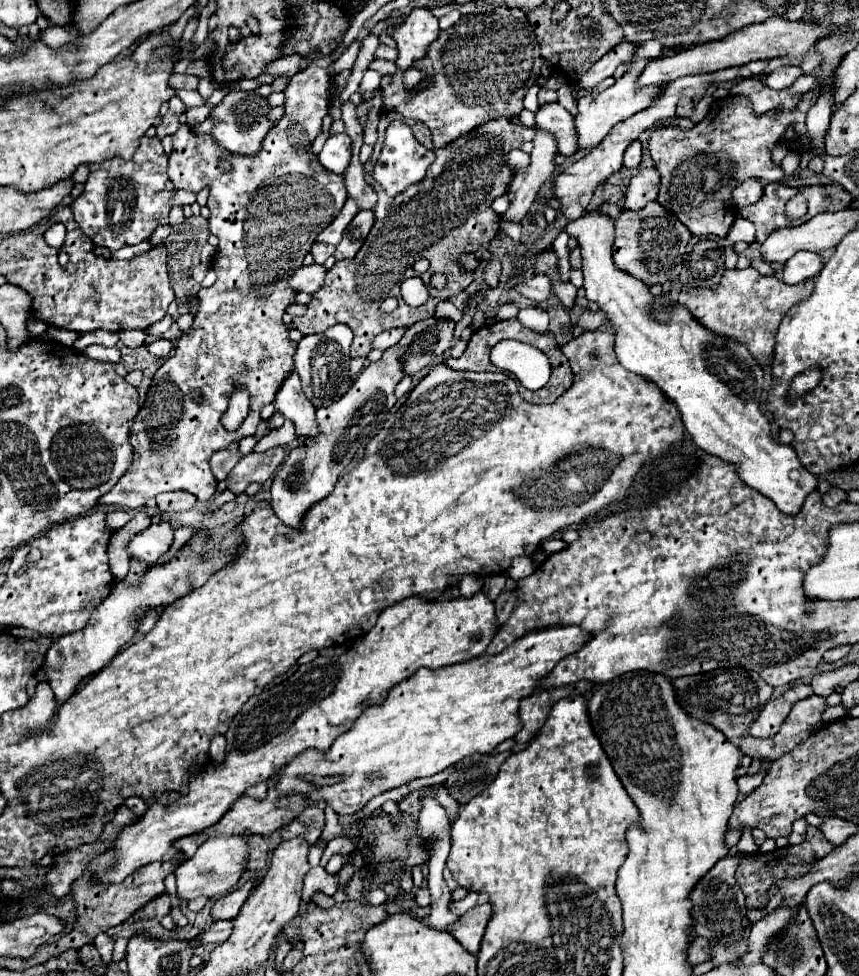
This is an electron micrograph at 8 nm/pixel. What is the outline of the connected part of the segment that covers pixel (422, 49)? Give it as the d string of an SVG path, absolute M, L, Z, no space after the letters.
M427 7L413 9L399 25L389 25L387 33L397 41L399 69L409 69L415 59L427 53L427 47L439 35L439 21Z

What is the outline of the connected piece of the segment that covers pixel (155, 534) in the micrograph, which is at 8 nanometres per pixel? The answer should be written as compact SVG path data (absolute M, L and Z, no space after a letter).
M151 523L141 533L133 535L127 551L131 559L153 565L173 543L173 529L167 523Z

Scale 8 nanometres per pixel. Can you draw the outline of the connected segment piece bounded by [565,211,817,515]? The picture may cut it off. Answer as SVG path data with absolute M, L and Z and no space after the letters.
M593 211L585 213L577 221L569 221L565 231L573 237L577 237L583 257L583 277L585 277L585 291L587 299L599 303L601 311L607 313L609 321L615 325L617 339L615 339L615 353L619 363L657 383L659 389L675 401L687 433L693 437L699 449L705 453L717 455L723 461L735 463L739 477L749 485L755 487L761 495L769 497L783 513L795 515L799 507L803 505L803 499L807 493L817 489L817 477L809 473L797 459L791 445L781 445L771 439L769 433L769 421L759 409L761 393L763 393L763 371L761 367L747 355L747 349L743 345L737 345L731 339L723 339L719 335L711 335L711 331L699 327L691 315L687 315L687 309L679 303L667 301L665 295L653 297L649 293L649 287L641 283L639 279L619 271L611 261L611 243L615 239L613 223L607 215L597 215Z

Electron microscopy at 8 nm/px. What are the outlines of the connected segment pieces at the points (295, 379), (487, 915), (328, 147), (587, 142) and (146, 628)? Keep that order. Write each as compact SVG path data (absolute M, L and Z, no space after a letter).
M291 371L283 379L273 405L275 413L281 413L285 419L291 419L295 423L299 437L315 435L315 407L305 397L297 371Z
M491 903L485 905L477 905L473 909L469 909L465 915L459 917L459 921L455 923L455 927L451 927L451 935L473 955L479 953L481 949L481 939L485 935L485 927L489 923L493 915L493 907Z
M345 133L331 135L325 141L323 151L317 155L317 159L327 171L341 175L347 169L347 163L351 159L351 139L349 139L349 135L345 135Z
M641 59L641 61L633 63L631 69L621 79L617 79L615 85L607 87L603 93L587 95L579 101L579 111L575 115L579 151L597 147L605 139L605 135L611 131L613 125L617 125L623 119L629 119L631 115L635 115L635 111L643 111L643 107L649 107L651 99L655 99L655 95L659 95L659 87L643 87L643 91L635 91L635 75L639 75L639 71L643 69L643 63L647 63L647 61Z
M150 609L149 615L148 611L141 619L141 623L137 626L137 631L140 631L143 635L146 635L154 627L158 617L158 612L156 609Z

